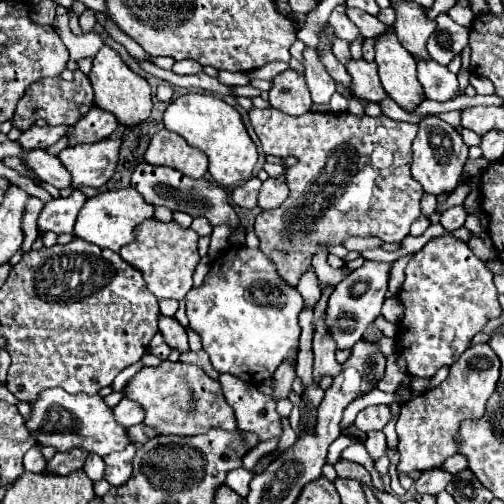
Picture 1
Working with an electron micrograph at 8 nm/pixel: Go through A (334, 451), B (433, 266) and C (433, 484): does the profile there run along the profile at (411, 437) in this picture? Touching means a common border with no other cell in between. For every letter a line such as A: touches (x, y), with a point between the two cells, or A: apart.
A: apart
B: touches (459, 357)
C: touches (431, 468)

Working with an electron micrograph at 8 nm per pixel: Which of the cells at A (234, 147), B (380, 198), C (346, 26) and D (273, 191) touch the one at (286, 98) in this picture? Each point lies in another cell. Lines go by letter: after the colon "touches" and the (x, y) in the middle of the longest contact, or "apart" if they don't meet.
A: apart
B: touches (288, 113)
C: apart
D: apart

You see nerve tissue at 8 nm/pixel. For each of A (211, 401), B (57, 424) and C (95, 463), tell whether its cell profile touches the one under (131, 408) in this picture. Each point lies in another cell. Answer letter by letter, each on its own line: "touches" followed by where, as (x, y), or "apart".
A: touches (139, 405)
B: touches (117, 421)
C: apart

